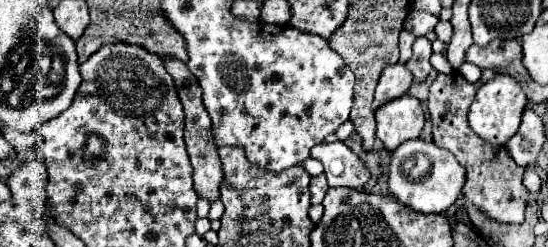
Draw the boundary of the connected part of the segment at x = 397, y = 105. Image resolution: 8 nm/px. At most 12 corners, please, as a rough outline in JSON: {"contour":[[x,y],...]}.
{"contour":[[402,95],[376,111],[376,137],[386,151],[418,139],[420,101]]}

